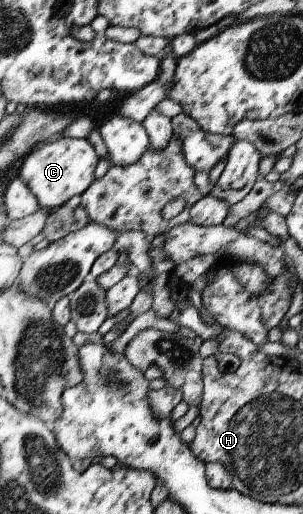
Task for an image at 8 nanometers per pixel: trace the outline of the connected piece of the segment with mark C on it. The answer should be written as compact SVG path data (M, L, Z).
M56 138L35 147L21 163L18 176L37 198L40 208L53 210L83 195L95 181L95 167L99 162L96 149L84 138Z

